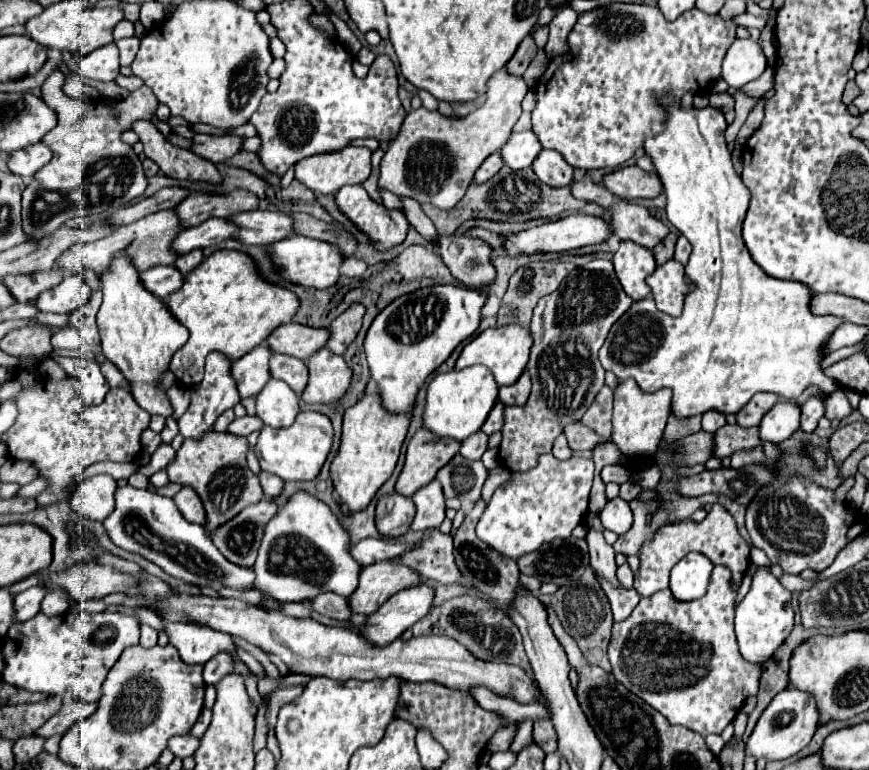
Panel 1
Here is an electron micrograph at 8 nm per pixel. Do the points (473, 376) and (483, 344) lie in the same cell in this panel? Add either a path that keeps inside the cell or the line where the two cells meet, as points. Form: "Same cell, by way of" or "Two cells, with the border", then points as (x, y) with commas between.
Two cells, with the border (455, 369), (463, 370), (463, 368), (468, 368), (469, 366), (474, 365), (486, 366), (489, 370), (491, 370), (495, 382), (500, 387)

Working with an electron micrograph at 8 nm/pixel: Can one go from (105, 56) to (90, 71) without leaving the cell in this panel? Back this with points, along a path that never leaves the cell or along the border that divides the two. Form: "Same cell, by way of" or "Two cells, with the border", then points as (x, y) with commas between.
Same cell, by way of (90, 66)

